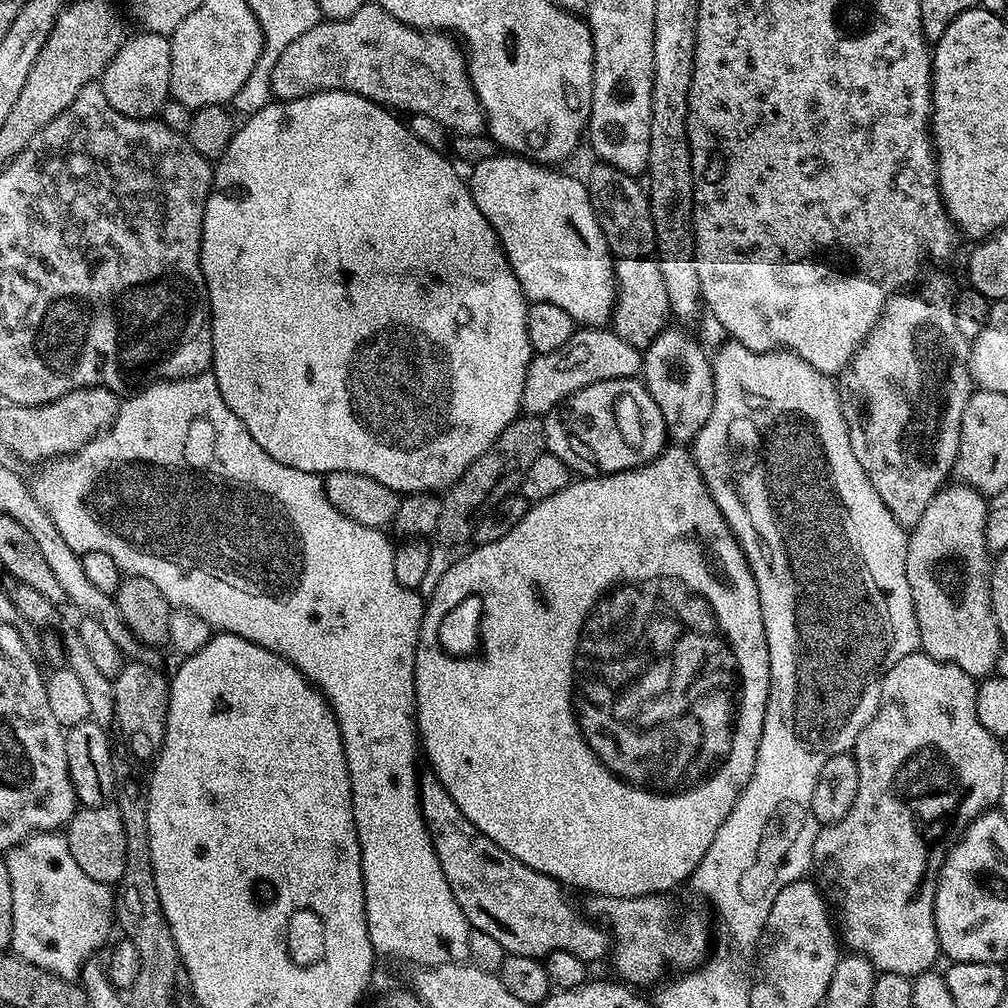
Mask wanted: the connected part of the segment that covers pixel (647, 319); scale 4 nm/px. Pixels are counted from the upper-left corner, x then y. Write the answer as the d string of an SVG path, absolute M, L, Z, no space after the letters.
M652 256L642 258L619 258L616 266L616 305L612 311L610 327L630 346L646 349L654 338L669 327L672 311L670 297L666 294L666 281L662 279L659 259Z

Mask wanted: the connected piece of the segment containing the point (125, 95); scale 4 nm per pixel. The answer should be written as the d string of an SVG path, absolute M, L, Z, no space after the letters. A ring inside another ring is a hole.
M148 31L141 36L129 35L124 45L104 68L104 75L98 83L106 94L106 102L130 118L146 120L155 117L161 106L170 98L170 46L169 37Z

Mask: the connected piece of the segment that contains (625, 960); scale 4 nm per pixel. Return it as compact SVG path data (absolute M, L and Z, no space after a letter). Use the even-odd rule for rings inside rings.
M589 895L586 912L597 921L612 923L610 927L610 961L616 967L615 975L632 986L652 984L668 967L692 970L703 965L708 952L708 928L698 913L676 916L667 895L613 896Z

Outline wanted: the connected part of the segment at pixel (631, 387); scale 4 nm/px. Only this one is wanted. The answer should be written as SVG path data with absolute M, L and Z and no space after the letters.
M636 378L594 382L594 386L586 386L554 406L554 410L543 417L543 421L545 449L557 456L573 473L584 478L609 476L615 472L631 472L633 468L643 468L655 461L670 440L662 410L658 410L658 402L654 402L648 389Z

